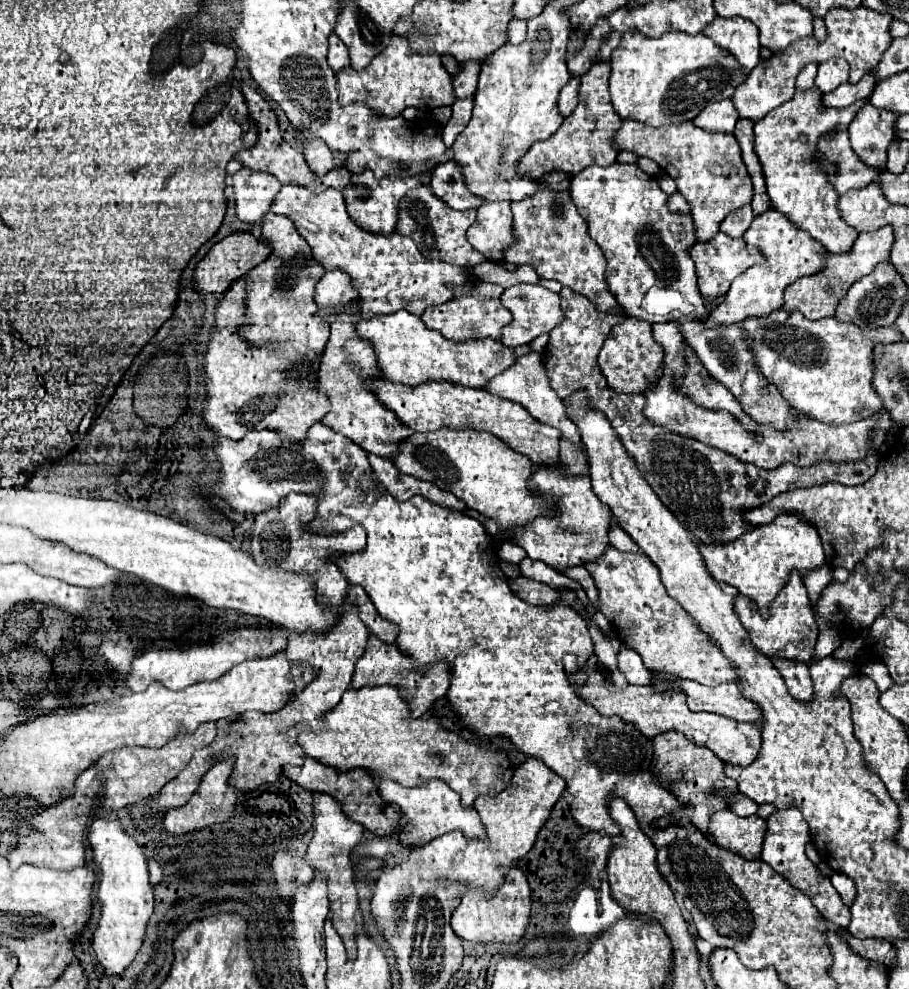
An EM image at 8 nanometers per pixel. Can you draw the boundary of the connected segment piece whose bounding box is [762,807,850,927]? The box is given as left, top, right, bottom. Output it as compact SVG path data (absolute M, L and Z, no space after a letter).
M790 807L784 811L776 811L766 821L768 821L768 831L764 837L762 861L768 863L776 873L786 877L786 881L792 887L806 893L812 899L812 905L822 913L822 917L830 919L832 923L838 923L838 927L848 927L850 925L850 907L842 903L838 891L830 883L830 877L822 877L818 867L814 863L810 863L810 859L804 853L804 847L810 841L810 831L808 831L808 823L802 819L802 813L796 807Z

